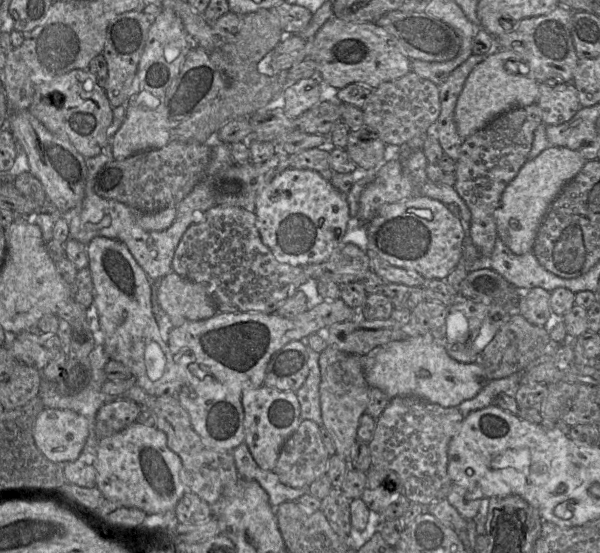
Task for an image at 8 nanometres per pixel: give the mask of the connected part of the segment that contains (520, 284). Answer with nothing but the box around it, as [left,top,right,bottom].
[490,238,567,293]

